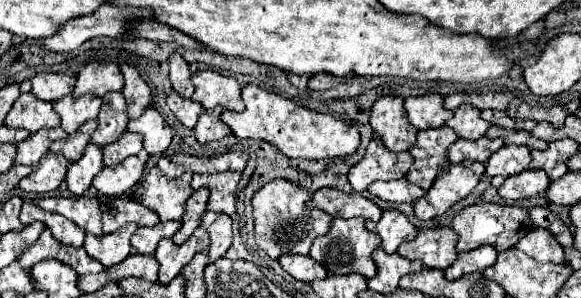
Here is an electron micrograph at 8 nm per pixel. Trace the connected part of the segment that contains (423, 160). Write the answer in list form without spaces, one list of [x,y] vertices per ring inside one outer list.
[[[448,126],[420,130],[418,140],[410,150],[410,154],[414,156],[414,164],[412,164],[410,172],[406,174],[406,178],[412,184],[428,190],[432,186],[432,182],[442,172],[448,170],[448,166],[450,166],[448,148],[456,140],[458,140],[458,136]]]

